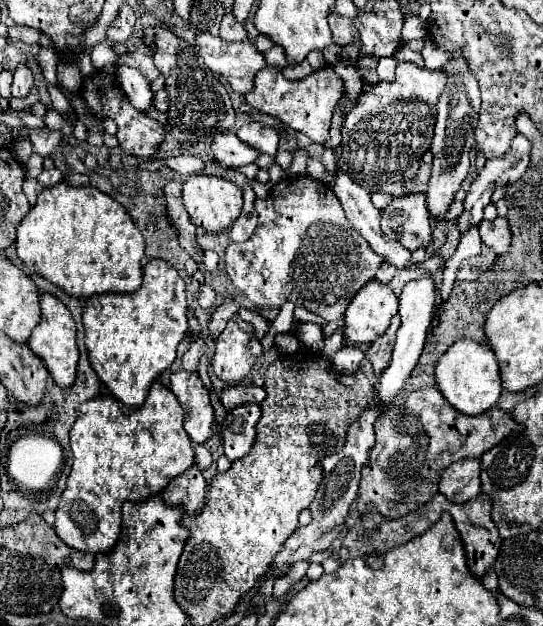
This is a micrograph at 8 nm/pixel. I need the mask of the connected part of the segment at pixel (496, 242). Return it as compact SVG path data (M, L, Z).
M497 217L493 221L483 219L481 221L481 239L483 243L493 251L493 253L507 253L509 251L509 219L507 217Z

